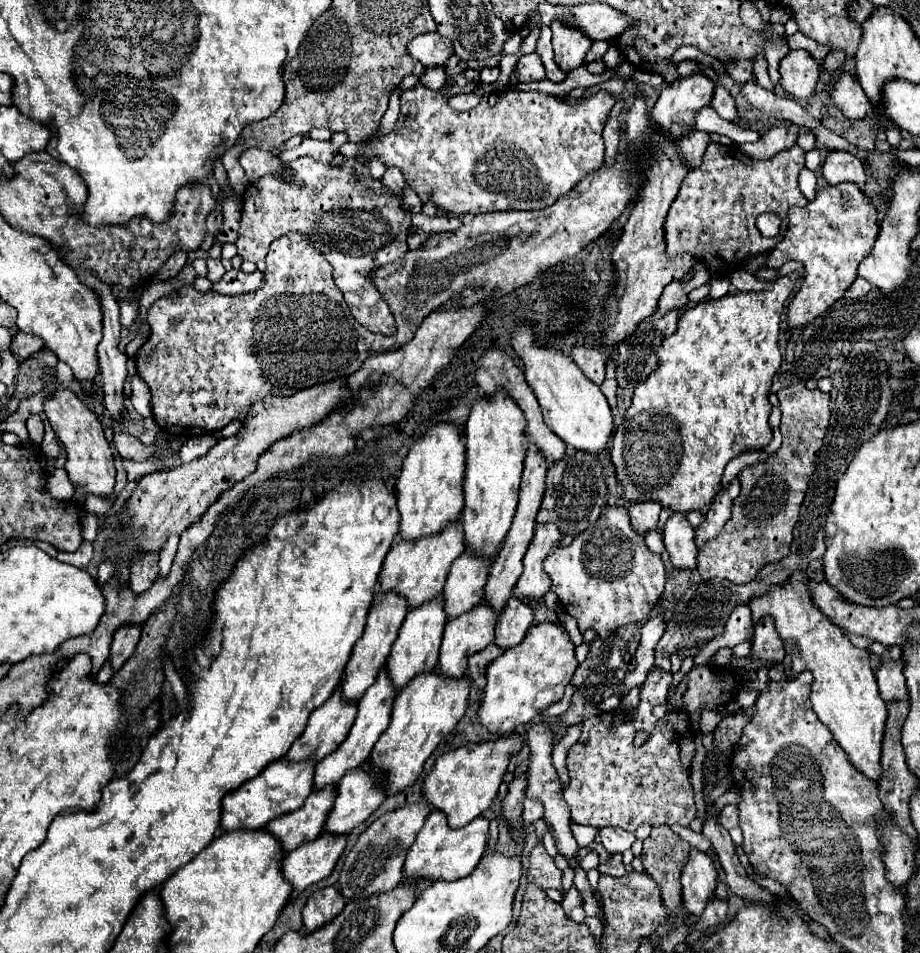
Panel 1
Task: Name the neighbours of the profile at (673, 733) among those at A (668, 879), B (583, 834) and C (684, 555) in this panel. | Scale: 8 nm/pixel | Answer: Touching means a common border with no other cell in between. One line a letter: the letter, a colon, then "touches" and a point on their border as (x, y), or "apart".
A: touches (661, 824)
B: touches (586, 825)
C: apart

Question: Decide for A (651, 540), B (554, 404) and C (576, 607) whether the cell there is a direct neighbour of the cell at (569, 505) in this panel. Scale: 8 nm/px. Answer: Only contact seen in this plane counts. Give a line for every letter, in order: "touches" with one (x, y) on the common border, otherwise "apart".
A: apart
B: touches (585, 451)
C: touches (592, 524)

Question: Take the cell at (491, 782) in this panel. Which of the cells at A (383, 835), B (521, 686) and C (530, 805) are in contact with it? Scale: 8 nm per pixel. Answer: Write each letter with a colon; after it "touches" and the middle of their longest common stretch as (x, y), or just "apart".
A: touches (427, 802)
B: touches (506, 734)
C: apart

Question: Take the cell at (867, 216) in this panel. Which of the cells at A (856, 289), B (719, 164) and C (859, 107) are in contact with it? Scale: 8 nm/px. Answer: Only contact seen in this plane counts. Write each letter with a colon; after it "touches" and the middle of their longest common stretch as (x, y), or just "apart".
A: touches (849, 286)
B: touches (787, 223)
C: apart

